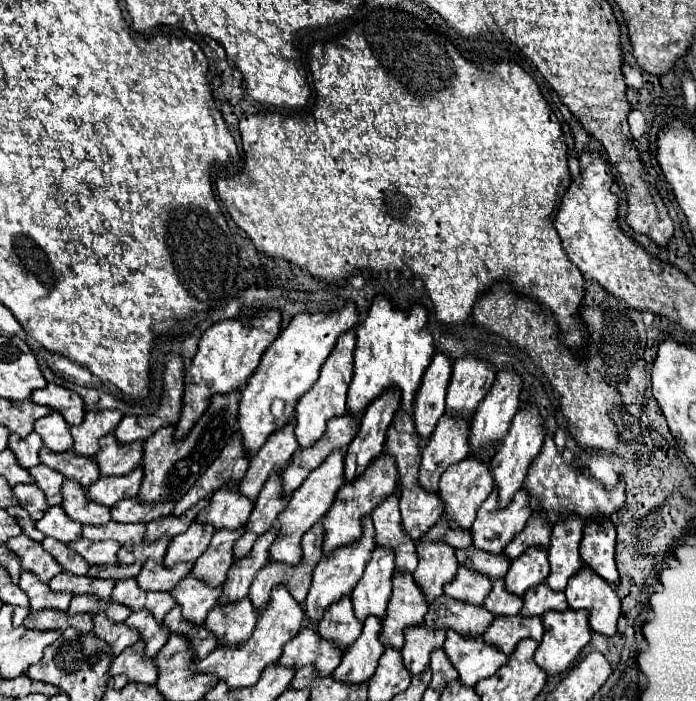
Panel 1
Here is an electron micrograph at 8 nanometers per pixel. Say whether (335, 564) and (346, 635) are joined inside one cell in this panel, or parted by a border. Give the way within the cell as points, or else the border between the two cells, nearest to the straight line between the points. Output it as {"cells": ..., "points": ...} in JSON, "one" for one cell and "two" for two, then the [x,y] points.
{"cells":"two","points":[[315,624],[320,622],[324,611],[327,611],[331,604],[339,602],[343,596],[351,595]]}

